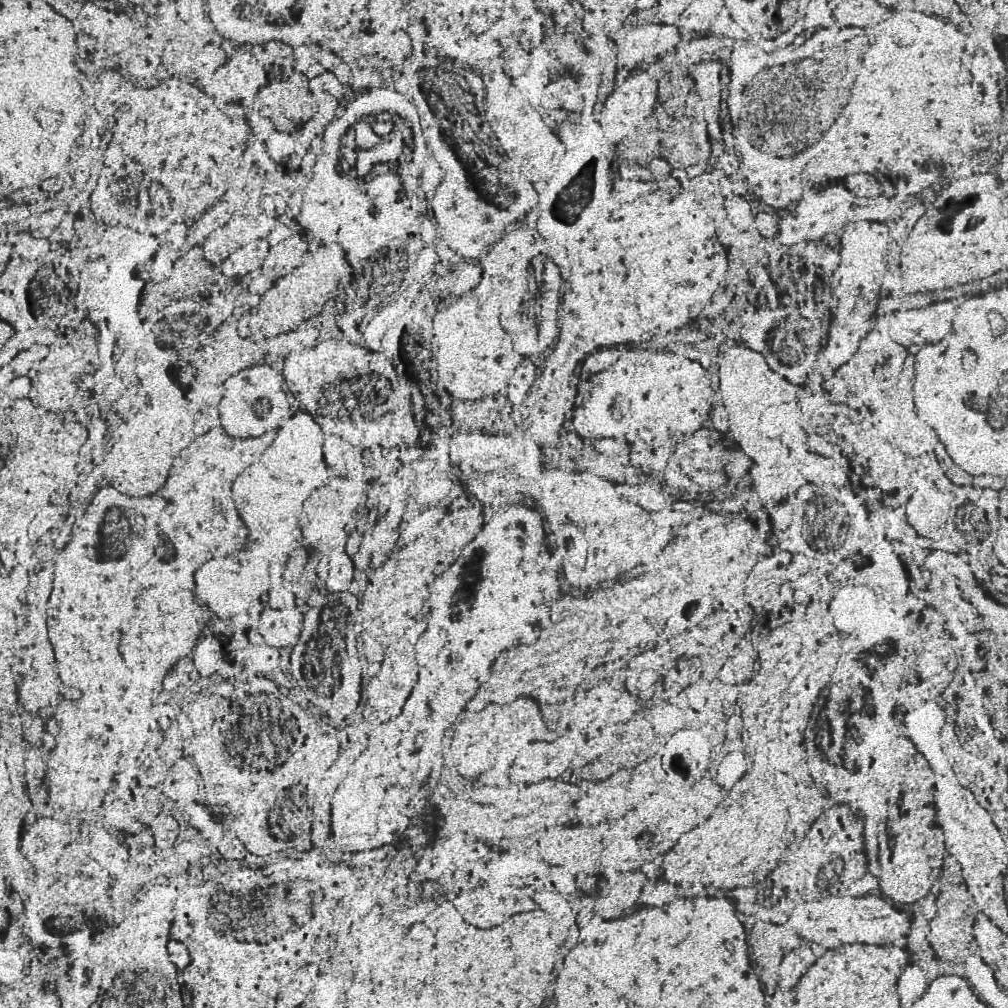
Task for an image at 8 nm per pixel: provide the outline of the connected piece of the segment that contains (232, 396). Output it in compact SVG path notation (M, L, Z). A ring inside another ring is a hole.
M253 365L239 371L225 383L225 395L219 403L221 425L233 437L259 437L277 425L289 413L289 399L281 385L281 375L271 365Z

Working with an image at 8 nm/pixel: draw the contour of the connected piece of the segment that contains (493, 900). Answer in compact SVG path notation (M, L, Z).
M485 883L473 891L459 893L453 899L453 905L467 923L479 929L491 929L517 913L537 909L535 901L519 887L499 887Z

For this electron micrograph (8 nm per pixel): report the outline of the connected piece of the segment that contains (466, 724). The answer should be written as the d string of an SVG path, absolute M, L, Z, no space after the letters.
M525 695L517 697L513 703L507 703L507 705L491 703L477 713L465 711L451 737L451 753L455 759L455 771L461 777L477 777L479 773L493 767L495 757L505 745L539 743L539 741L551 741L551 739L553 739L553 733L543 725L537 701Z

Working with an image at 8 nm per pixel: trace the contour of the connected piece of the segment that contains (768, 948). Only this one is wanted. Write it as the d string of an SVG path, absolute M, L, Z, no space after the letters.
M757 923L751 929L751 947L753 947L753 959L759 967L761 975L761 989L765 995L773 995L777 991L775 985L775 969L779 967L783 959L783 947L781 943L787 943L787 947L797 947L799 939L783 925L773 925L773 923Z

